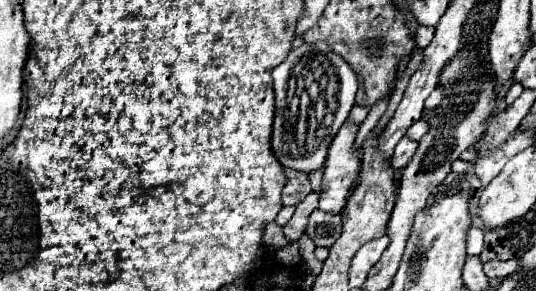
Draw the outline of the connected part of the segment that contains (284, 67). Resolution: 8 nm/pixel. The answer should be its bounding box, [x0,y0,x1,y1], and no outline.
[271,41,357,171]

